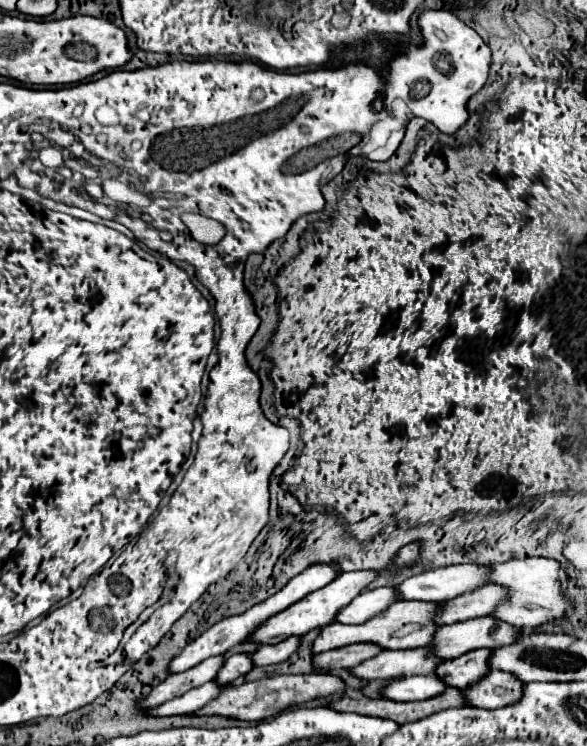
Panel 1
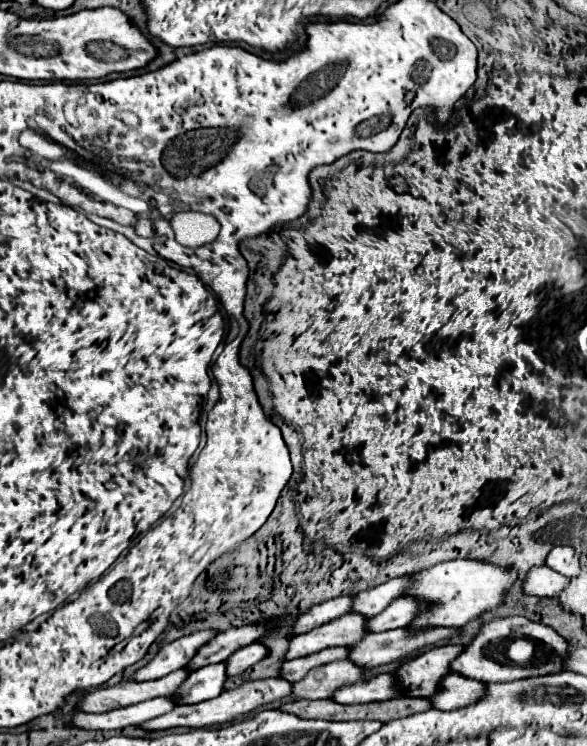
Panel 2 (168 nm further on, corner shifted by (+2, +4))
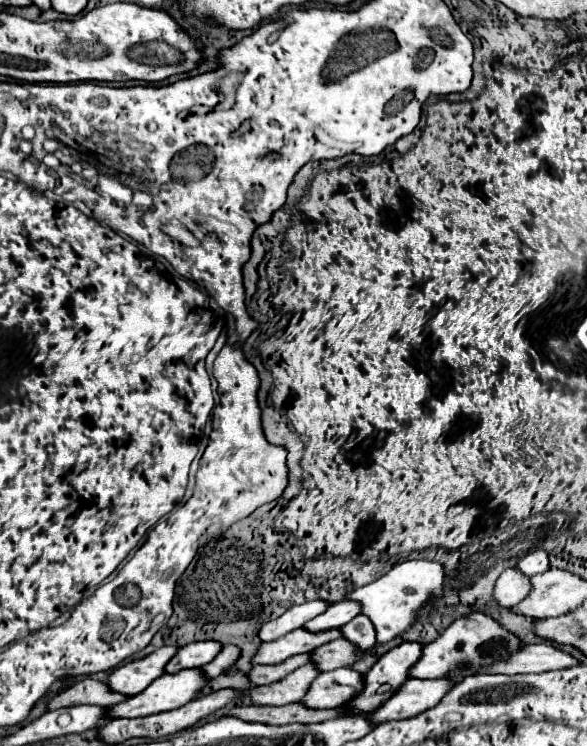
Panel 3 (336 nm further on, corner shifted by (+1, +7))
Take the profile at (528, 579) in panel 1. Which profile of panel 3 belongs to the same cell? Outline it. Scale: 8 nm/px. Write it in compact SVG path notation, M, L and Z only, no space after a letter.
M409 559L397 563L389 573L385 573L377 581L353 589L347 595L347 599L357 601L361 605L361 615L371 619L377 633L377 643L387 643L395 639L399 633L403 633L417 619L417 611L425 605L425 601L437 595L437 591L441 591L443 579L445 579L443 567L437 561Z

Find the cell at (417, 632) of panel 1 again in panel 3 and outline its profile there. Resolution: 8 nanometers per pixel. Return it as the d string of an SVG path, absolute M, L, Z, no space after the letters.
M297 629L297 631L291 631L289 635L283 635L277 641L261 643L257 647L257 653L251 657L251 663L253 665L275 665L293 655L309 653L309 651L313 651L313 647L319 647L321 643L327 643L329 639L339 639L339 637L341 637L339 631L311 635L305 629Z

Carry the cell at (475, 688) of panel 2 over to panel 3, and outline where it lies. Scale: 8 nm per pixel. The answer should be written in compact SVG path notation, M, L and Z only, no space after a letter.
M407 679L383 705L379 705L369 721L377 727L379 723L393 719L415 717L439 703L439 699L453 687L445 679Z

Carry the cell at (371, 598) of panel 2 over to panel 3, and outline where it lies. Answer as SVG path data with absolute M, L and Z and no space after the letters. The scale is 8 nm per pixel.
M343 599L337 603L331 603L327 607L327 611L323 615L317 615L315 619L311 619L309 623L303 625L303 629L311 631L311 633L323 633L323 631L331 631L331 629L339 629L345 623L349 623L353 617L359 615L359 607L357 603Z

